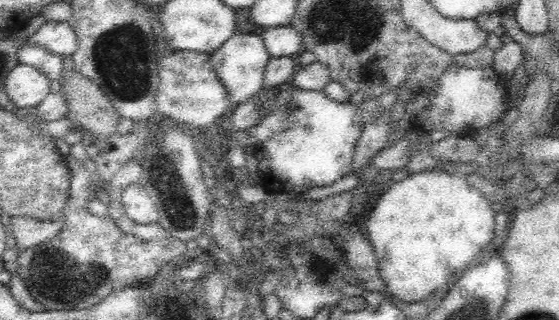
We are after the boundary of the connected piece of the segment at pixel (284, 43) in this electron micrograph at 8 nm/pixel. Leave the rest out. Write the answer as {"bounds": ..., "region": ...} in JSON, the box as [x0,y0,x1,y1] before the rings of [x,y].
{"bounds":[262,26,302,57],"region":[[[289,26],[268,28],[262,32],[262,37],[271,57],[297,57],[302,51],[301,35]]]}

